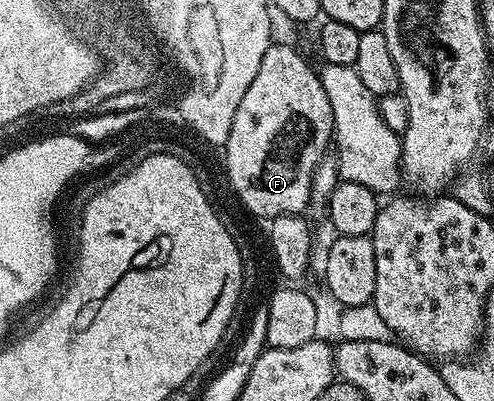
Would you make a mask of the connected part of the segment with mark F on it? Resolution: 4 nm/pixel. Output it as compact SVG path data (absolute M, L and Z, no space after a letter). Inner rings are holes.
M273 42L269 50L265 50L257 78L253 78L249 90L245 90L237 114L233 114L233 130L225 145L227 180L240 202L255 216L274 218L306 213L311 203L315 171L328 155L327 147L332 147L334 134L333 106L329 106L329 94L325 94L325 86L321 86L319 72L311 69L310 62L297 49Z

